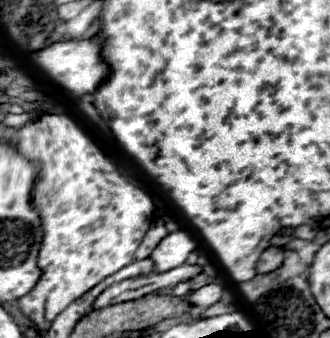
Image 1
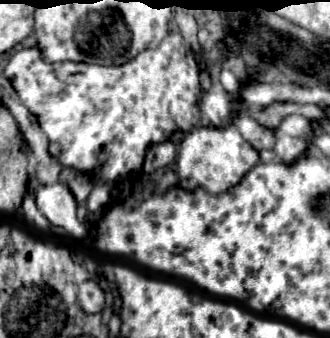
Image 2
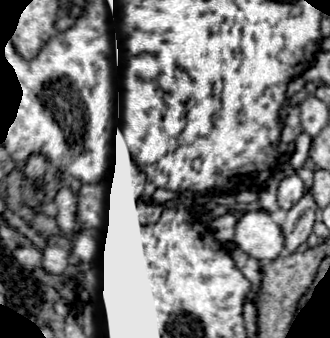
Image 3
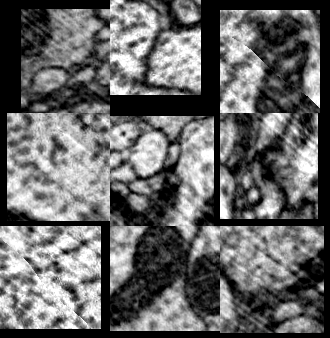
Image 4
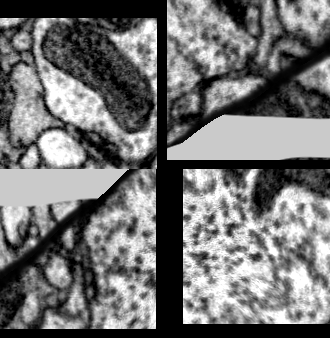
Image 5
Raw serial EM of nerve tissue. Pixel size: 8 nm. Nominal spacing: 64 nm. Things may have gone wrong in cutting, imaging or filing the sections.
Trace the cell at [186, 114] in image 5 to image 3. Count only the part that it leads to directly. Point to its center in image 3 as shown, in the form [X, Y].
[143, 212]

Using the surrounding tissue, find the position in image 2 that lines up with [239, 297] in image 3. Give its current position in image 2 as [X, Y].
[43, 135]

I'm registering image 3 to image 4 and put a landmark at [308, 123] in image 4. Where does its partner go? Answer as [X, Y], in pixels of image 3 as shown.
[0, 260]

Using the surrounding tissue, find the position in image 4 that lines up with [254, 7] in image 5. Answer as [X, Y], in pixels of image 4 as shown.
[302, 309]

